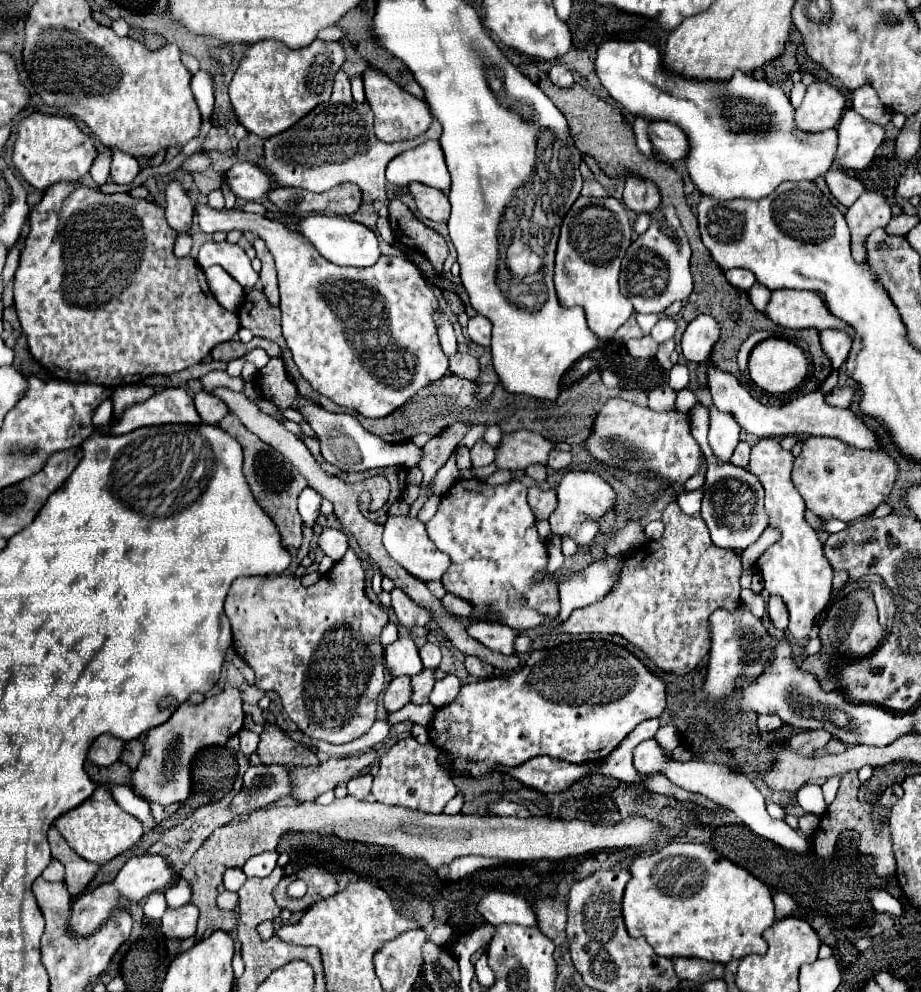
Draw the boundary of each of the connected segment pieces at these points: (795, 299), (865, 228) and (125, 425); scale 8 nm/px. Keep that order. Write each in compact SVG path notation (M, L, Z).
M774 290L766 306L770 320L784 328L840 328L840 320L828 314L822 298L808 290Z
M864 192L846 212L852 232L852 256L862 262L862 256L866 256L866 238L874 228L884 228L890 222L890 206L880 192Z
M166 388L156 392L150 400L134 404L128 408L120 420L112 420L110 426L100 428L114 436L132 432L140 426L160 426L160 424L202 424L192 398L184 388Z

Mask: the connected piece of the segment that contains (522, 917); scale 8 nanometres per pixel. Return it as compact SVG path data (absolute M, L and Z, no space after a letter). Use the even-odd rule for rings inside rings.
M488 890L480 904L478 912L484 916L490 924L520 924L520 926L538 926L534 908L520 896Z

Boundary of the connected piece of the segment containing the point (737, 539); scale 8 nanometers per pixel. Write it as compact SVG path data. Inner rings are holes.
M696 402L694 408L690 408L690 432L694 440L700 444L706 460L708 460L708 472L706 472L706 484L704 484L704 498L702 498L702 518L708 524L712 542L720 548L732 548L736 552L746 550L750 544L754 544L760 534L768 526L768 516L764 510L764 488L760 480L746 468L738 468L734 464L718 464L718 460L712 456L712 450L708 446L706 434L708 434L708 412L706 406Z

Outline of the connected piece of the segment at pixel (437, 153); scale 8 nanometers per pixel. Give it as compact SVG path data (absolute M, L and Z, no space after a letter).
M428 140L422 146L406 150L392 158L386 168L386 180L402 188L410 182L422 182L442 192L448 192L450 176L440 142Z

